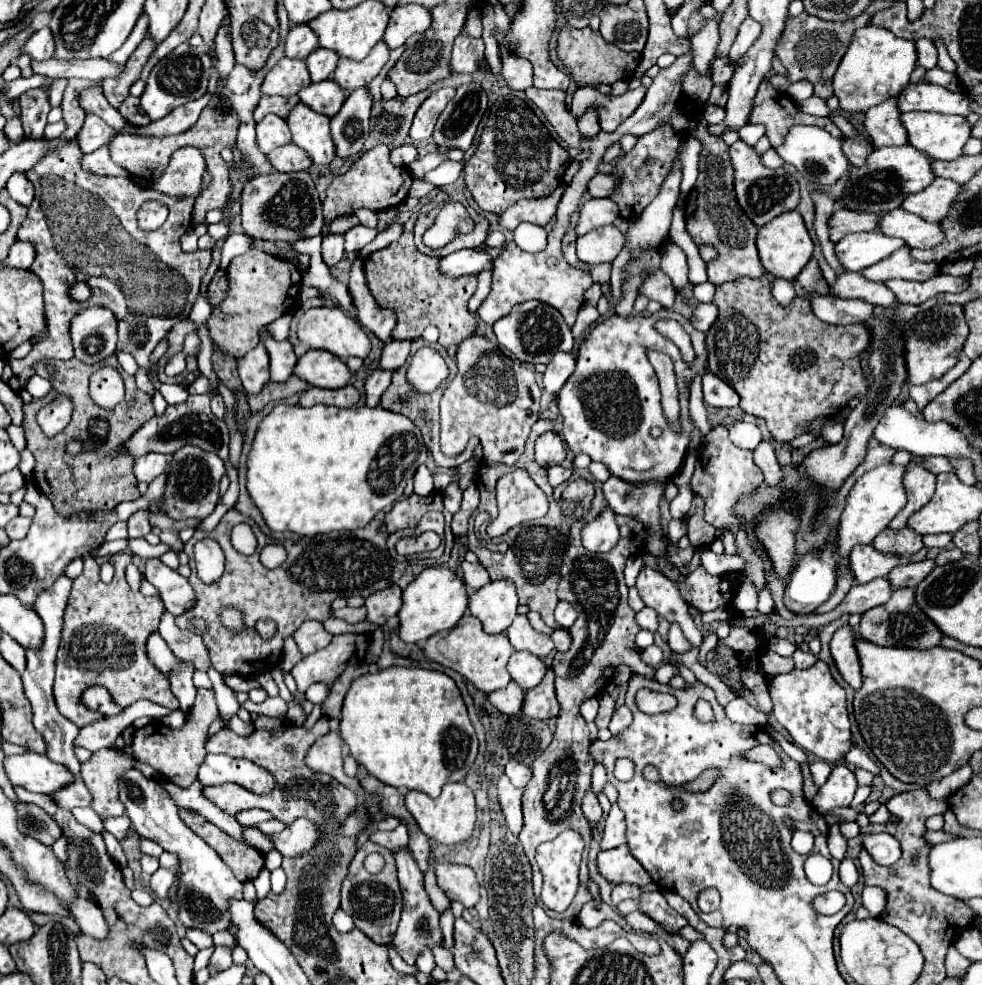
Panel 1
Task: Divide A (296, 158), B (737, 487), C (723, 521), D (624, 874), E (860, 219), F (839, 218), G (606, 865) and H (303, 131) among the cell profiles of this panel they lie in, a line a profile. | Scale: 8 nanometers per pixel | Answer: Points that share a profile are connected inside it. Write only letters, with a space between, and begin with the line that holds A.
A
B C
D G
E F
H

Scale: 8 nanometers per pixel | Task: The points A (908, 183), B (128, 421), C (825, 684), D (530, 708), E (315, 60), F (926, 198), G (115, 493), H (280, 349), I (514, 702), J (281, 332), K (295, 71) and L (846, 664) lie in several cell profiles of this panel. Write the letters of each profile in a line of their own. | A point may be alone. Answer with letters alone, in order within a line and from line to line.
A
B G
C
D
E
F
H
I
J
K
L

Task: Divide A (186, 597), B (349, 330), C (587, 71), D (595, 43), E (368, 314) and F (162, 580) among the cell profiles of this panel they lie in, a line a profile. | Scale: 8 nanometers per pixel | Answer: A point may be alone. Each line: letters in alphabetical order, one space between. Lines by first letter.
A F
B
C D
E

